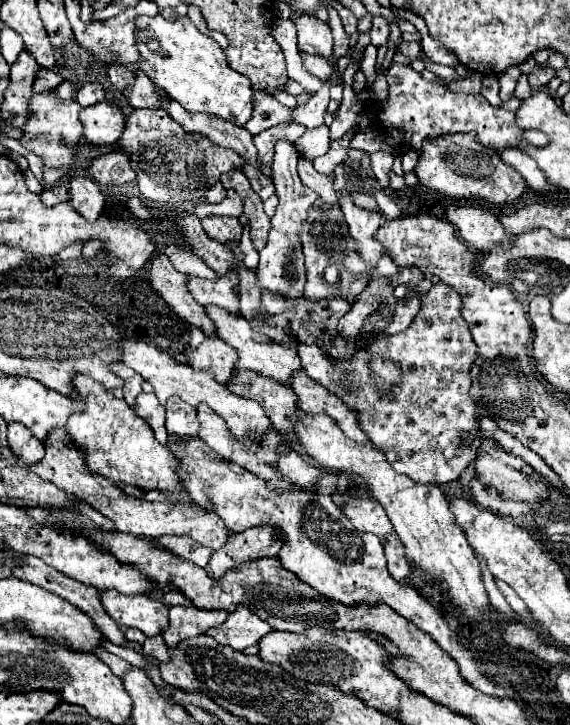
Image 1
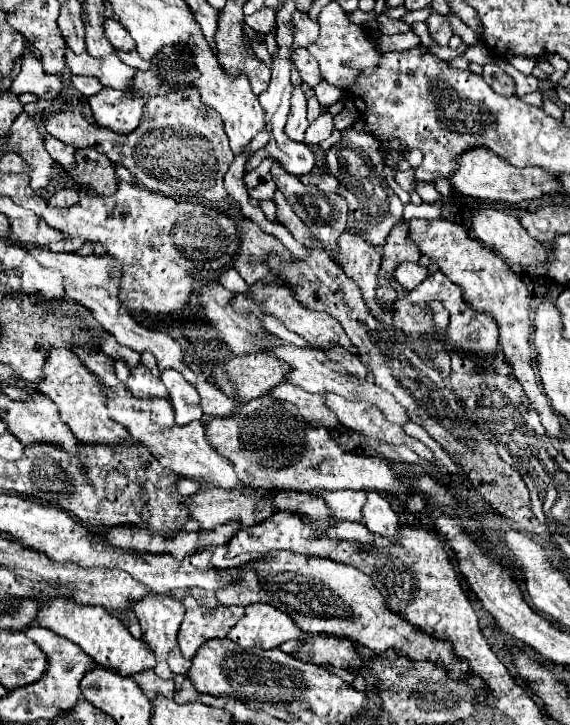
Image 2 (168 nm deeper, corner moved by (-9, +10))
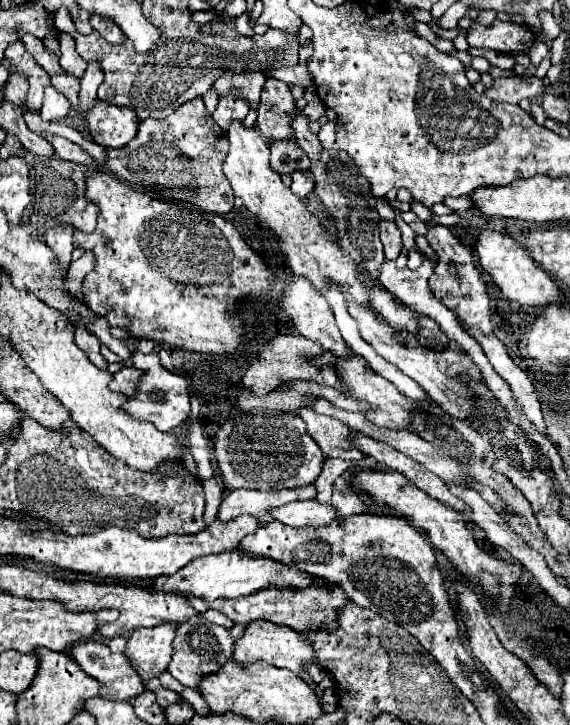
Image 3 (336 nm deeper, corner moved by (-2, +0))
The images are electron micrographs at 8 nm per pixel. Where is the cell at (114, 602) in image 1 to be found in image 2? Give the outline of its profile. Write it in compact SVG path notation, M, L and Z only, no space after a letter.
M147 594L133 602L131 608L143 628L145 644L155 652L155 672L161 678L171 680L173 672L167 666L167 654L177 646L177 632L185 616L185 606L167 594Z

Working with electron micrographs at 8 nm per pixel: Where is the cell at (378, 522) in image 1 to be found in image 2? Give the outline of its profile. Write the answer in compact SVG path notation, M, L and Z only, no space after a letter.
M339 490L339 492L313 492L317 496L325 496L329 508L333 508L331 516L335 518L347 518L353 522L363 520L363 506L367 502L367 492L359 490Z

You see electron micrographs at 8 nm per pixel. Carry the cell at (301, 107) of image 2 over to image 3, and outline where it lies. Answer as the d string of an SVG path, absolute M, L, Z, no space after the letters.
M266 76L266 84L262 88L262 100L258 108L256 128L260 128L262 136L268 140L292 140L290 134L290 118L294 118L294 100L288 84Z

